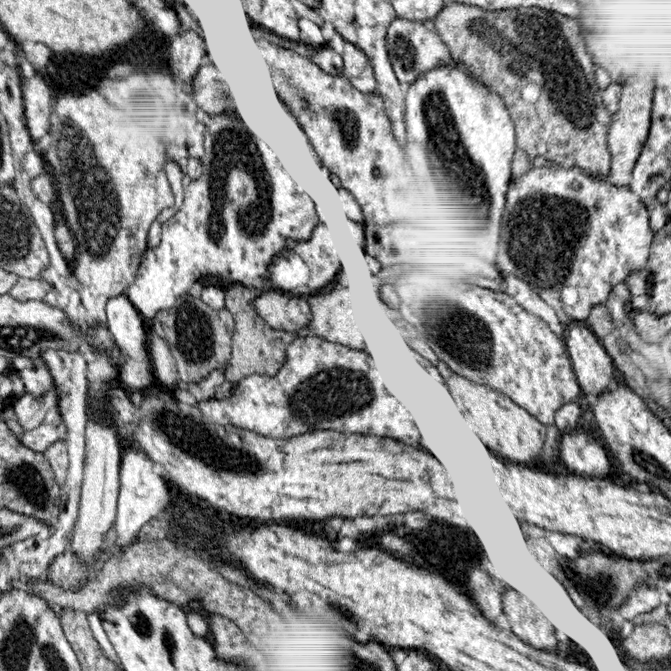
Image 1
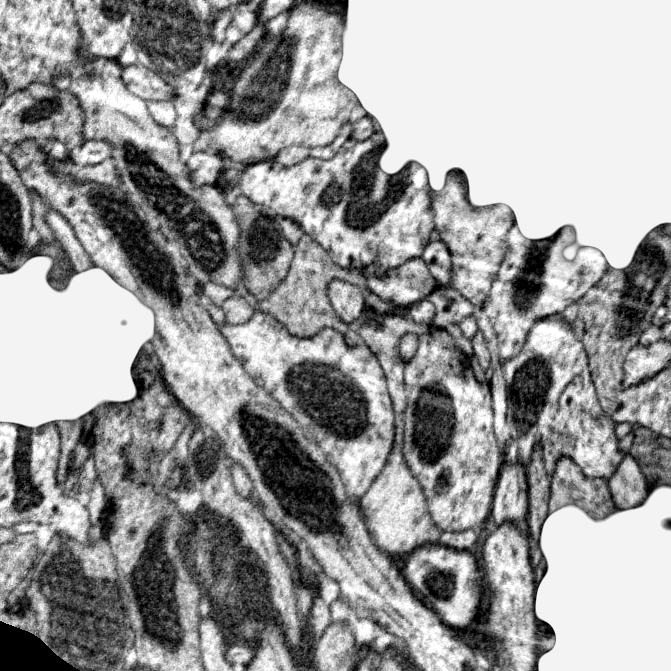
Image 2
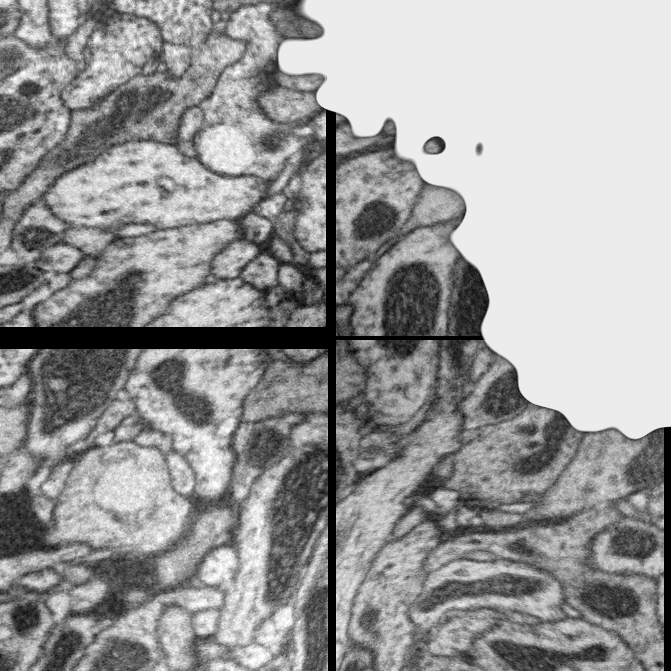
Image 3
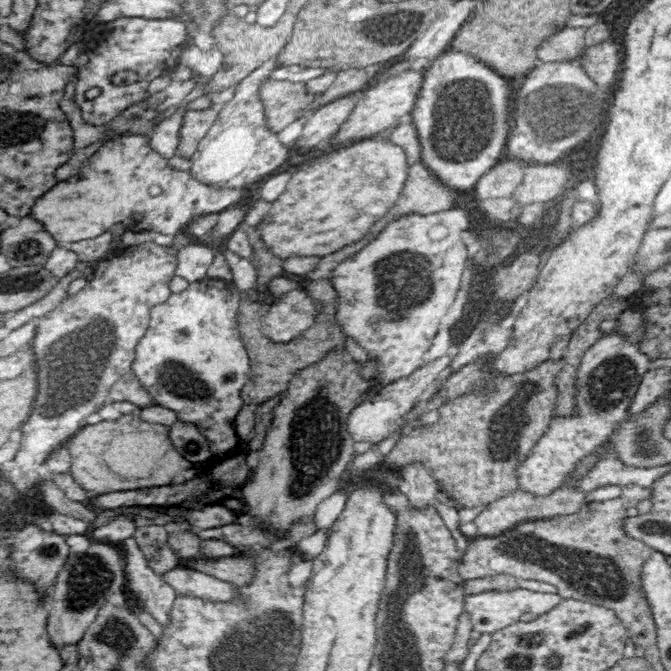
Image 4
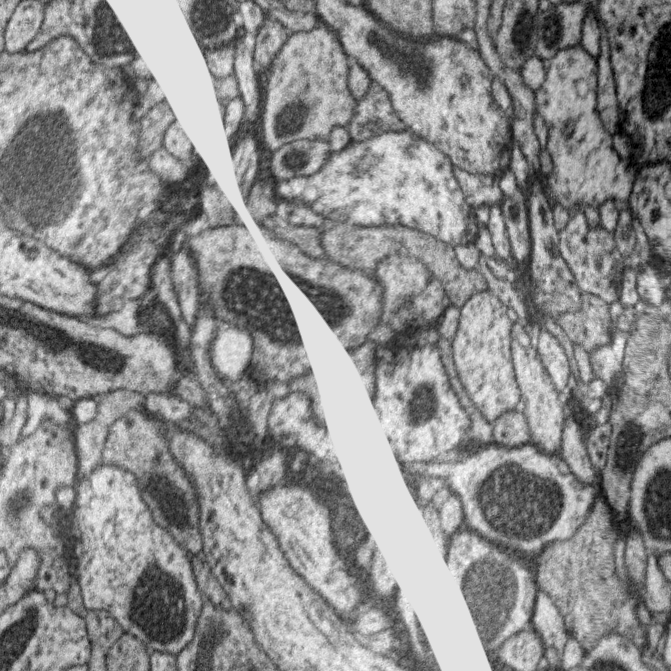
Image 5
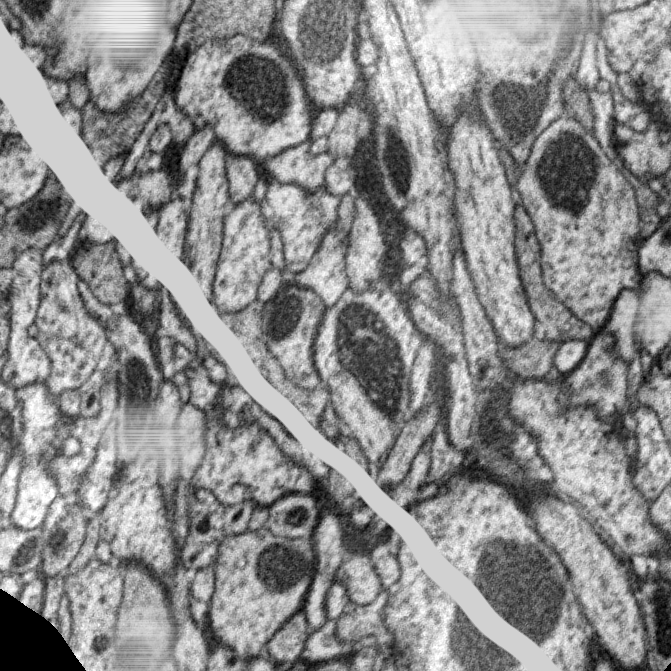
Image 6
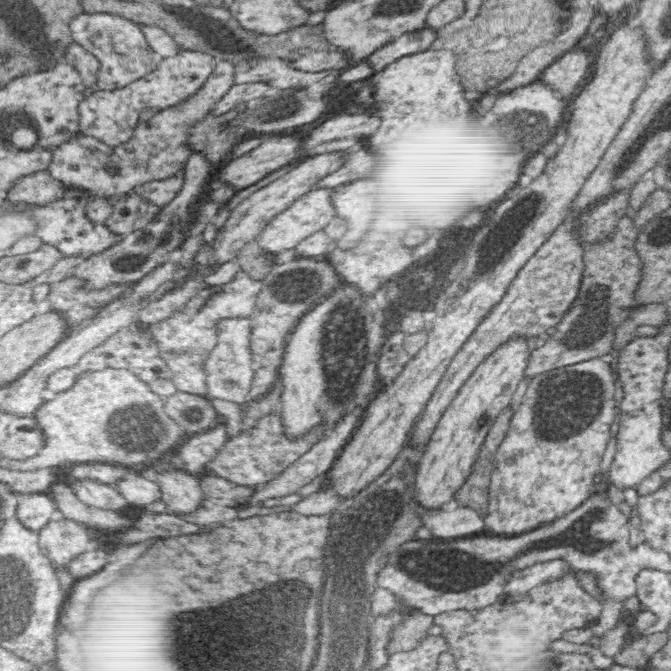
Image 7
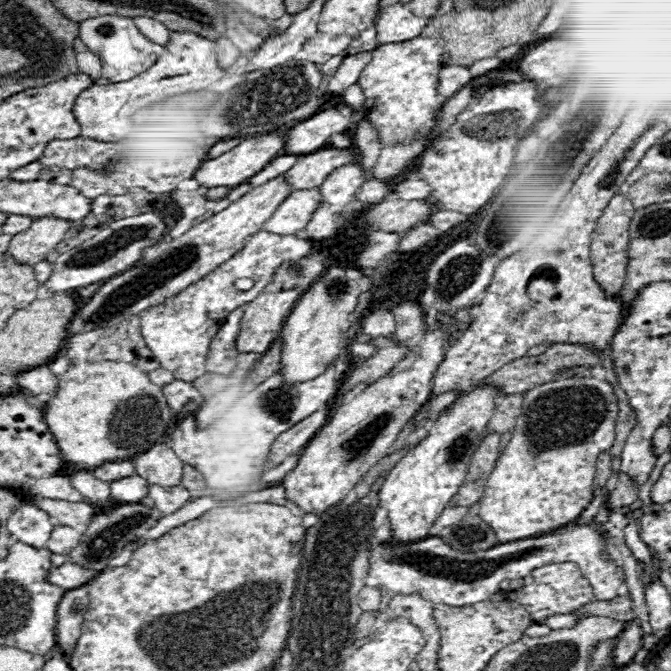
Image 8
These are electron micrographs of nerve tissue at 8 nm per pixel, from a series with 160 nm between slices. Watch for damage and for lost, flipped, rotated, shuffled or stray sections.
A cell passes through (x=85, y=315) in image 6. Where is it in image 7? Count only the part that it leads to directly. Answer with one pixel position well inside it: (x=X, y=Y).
(x=161, y=149)

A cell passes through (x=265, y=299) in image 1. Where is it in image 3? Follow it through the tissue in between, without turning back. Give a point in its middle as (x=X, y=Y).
(x=305, y=322)

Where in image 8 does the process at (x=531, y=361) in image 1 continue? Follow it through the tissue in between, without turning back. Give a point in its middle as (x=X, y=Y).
(x=297, y=212)

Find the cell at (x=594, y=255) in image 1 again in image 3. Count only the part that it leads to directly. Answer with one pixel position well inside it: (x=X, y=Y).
(x=244, y=138)

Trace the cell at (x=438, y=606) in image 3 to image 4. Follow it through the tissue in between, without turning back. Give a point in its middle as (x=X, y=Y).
(x=489, y=612)

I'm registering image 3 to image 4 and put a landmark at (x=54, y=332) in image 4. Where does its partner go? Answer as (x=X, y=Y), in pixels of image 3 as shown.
(x=44, y=320)

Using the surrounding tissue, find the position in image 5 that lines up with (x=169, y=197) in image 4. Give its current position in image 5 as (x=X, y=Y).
(x=542, y=217)

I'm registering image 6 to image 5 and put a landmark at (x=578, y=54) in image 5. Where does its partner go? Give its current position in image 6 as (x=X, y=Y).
(x=23, y=506)

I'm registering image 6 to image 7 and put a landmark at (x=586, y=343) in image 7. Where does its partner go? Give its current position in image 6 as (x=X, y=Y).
(x=525, y=135)

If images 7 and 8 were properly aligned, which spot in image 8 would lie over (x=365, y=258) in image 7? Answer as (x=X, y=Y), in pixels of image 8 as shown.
(x=367, y=257)

